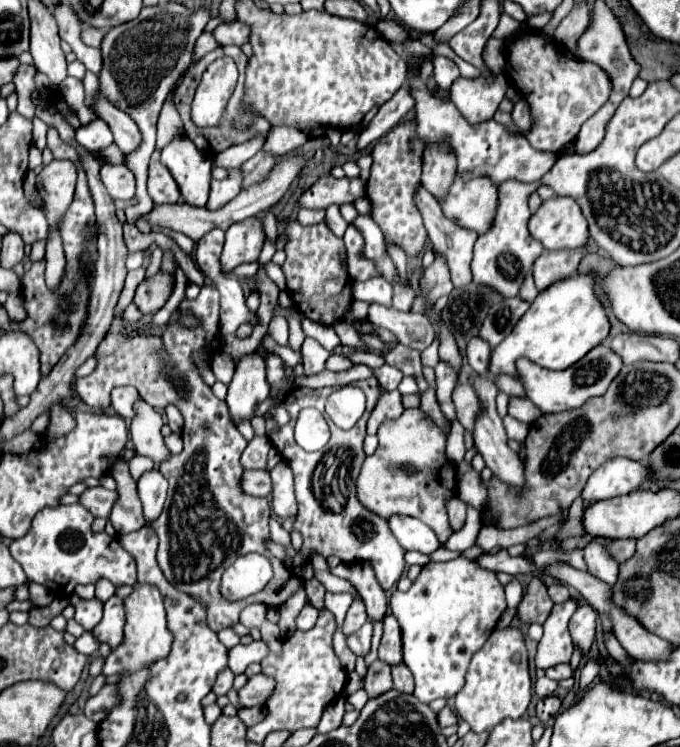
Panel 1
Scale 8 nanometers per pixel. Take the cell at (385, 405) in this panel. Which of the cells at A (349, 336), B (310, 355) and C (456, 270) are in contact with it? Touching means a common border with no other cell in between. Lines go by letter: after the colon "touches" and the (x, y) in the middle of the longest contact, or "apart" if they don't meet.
A: apart
B: apart
C: apart

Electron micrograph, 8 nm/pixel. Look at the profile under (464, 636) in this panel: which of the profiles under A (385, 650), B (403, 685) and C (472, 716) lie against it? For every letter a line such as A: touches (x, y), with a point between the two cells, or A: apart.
A: touches (400, 633)
B: touches (411, 674)
C: touches (470, 660)

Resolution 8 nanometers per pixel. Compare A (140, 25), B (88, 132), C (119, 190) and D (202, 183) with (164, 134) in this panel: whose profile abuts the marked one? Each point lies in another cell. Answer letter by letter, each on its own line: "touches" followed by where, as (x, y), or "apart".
A: touches (157, 120)
B: apart
C: apart
D: touches (173, 139)

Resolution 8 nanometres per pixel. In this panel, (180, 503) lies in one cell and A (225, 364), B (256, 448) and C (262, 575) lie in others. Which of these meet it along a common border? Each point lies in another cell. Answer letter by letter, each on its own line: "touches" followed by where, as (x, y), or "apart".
A: touches (213, 357)
B: touches (241, 455)
C: touches (233, 563)

